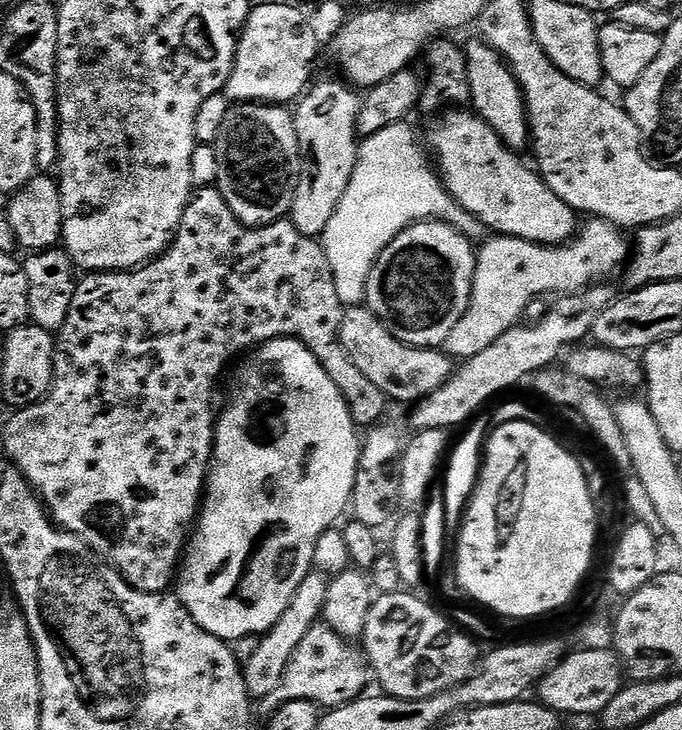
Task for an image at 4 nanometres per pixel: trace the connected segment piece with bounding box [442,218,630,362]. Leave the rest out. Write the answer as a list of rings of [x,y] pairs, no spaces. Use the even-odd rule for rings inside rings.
[[[595,218],[585,219],[572,239],[555,246],[493,235],[493,240],[479,245],[468,309],[458,318],[458,326],[450,330],[443,351],[460,362],[474,358],[474,354],[482,354],[490,342],[502,338],[506,330],[517,327],[525,319],[524,311],[535,296],[544,296],[547,292],[575,294],[597,282],[607,281],[604,280],[607,276],[629,263],[630,244],[624,241],[624,236],[615,224]]]

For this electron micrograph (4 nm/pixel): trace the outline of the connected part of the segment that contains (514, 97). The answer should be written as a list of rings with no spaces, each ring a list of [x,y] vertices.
[[[475,38],[466,44],[468,73],[470,74],[471,107],[485,120],[488,126],[502,138],[506,147],[513,150],[527,149],[530,144],[528,131],[528,109],[524,92],[514,78],[512,69],[482,38]]]

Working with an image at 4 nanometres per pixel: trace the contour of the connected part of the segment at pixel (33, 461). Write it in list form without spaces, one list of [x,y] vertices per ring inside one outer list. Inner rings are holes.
[[[215,186],[197,188],[192,193],[192,199],[188,201],[188,208],[184,211],[175,240],[162,255],[127,272],[93,272],[85,275],[77,283],[74,302],[70,302],[66,322],[56,336],[56,350],[52,354],[54,362],[52,389],[38,403],[11,413],[12,417],[4,428],[3,455],[7,456],[15,464],[16,469],[28,479],[29,486],[44,501],[49,516],[59,527],[85,540],[100,559],[107,560],[113,568],[123,574],[132,588],[137,588],[140,592],[167,593],[177,579],[190,529],[195,525],[202,507],[202,497],[208,479],[208,465],[212,462],[212,447],[216,441],[218,415],[216,383],[219,382],[224,367],[239,352],[247,353],[249,350],[255,350],[270,340],[281,338],[301,340],[310,350],[310,354],[318,358],[326,374],[330,374],[342,398],[346,398],[346,406],[350,410],[352,421],[357,426],[368,430],[385,419],[384,411],[390,407],[388,396],[382,394],[382,390],[378,390],[378,386],[374,386],[374,382],[370,382],[370,378],[366,378],[366,374],[362,374],[362,370],[358,370],[354,362],[350,362],[350,354],[346,354],[342,346],[340,323],[343,317],[344,308],[338,298],[338,290],[334,290],[334,274],[324,253],[324,245],[319,239],[302,234],[288,218],[276,220],[264,228],[247,228],[232,213],[230,206],[222,198],[219,188]]]

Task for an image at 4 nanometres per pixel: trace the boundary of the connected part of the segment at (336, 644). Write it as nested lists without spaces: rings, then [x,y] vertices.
[[[321,622],[302,638],[294,658],[290,658],[290,666],[286,666],[286,674],[282,674],[282,682],[278,682],[278,690],[262,701],[262,708],[271,714],[291,700],[308,700],[324,710],[341,708],[365,695],[368,680],[370,684],[370,669],[363,651]]]

